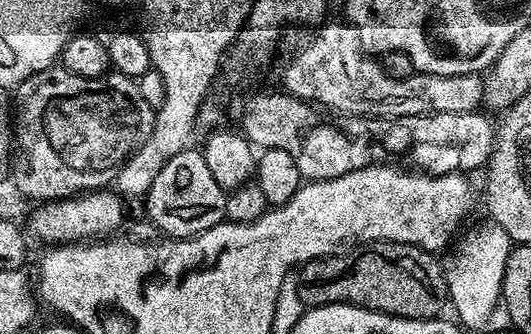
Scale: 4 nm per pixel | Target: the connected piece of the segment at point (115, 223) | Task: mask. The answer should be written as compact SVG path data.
M88 191L67 199L40 203L29 215L26 229L33 238L36 236L38 240L45 241L43 244L48 247L104 239L119 230L116 228L124 221L124 204L125 198L115 191Z

